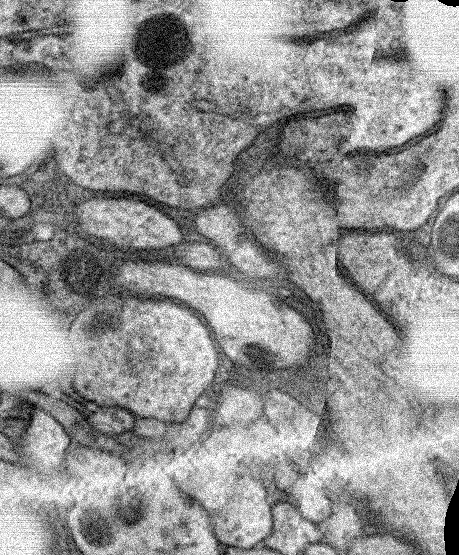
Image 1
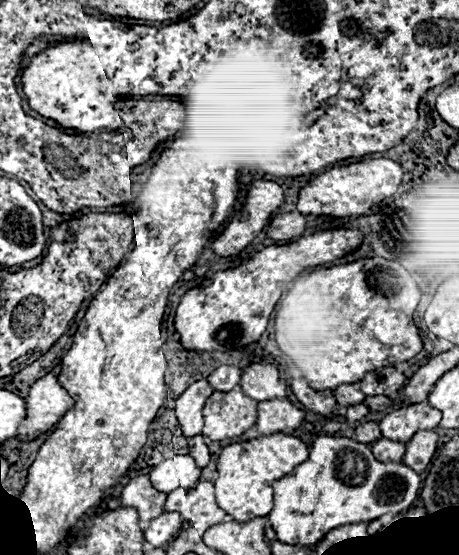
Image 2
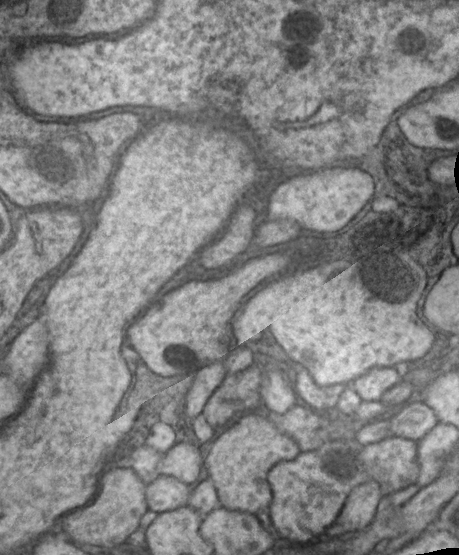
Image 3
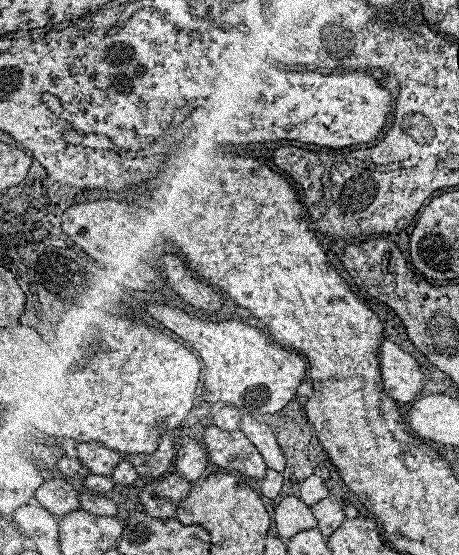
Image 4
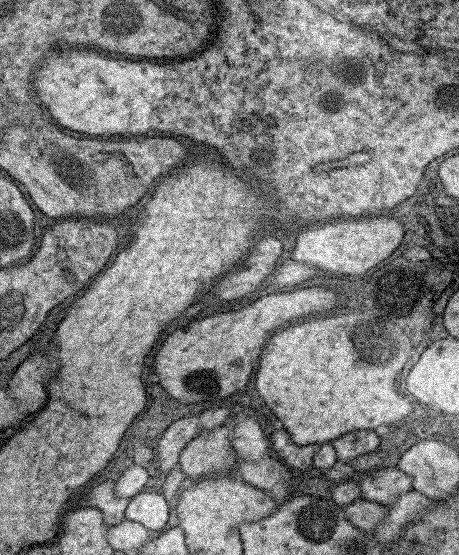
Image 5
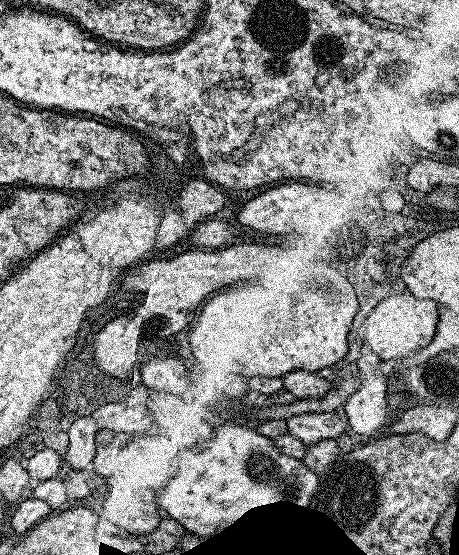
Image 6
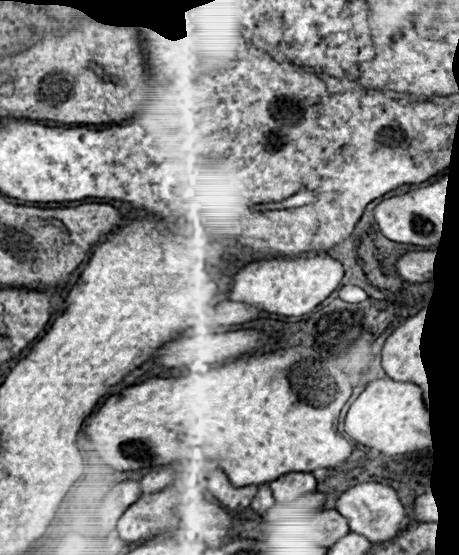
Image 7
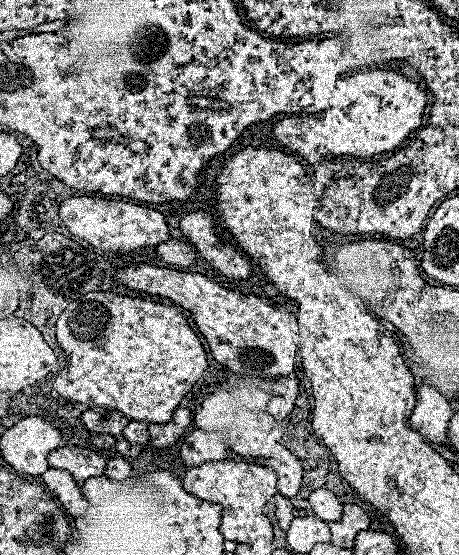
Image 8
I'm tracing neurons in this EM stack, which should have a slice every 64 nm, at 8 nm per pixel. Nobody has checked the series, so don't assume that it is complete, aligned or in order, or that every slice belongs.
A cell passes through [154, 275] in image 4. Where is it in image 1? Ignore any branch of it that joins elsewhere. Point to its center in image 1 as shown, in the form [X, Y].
[200, 256]

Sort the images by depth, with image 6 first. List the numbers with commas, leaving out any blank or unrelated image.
6, 1, 2, 8, 5, 7, 3, 4

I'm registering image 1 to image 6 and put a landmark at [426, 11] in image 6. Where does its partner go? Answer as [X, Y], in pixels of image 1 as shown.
[19, 12]

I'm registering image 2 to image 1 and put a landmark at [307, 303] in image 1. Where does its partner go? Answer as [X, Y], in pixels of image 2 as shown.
[179, 286]

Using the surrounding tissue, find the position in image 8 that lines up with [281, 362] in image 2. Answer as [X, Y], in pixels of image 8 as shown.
[200, 391]

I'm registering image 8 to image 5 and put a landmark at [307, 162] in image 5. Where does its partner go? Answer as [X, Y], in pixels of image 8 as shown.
[154, 140]

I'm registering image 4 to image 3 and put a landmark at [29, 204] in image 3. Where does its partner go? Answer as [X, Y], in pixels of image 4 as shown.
[390, 230]

